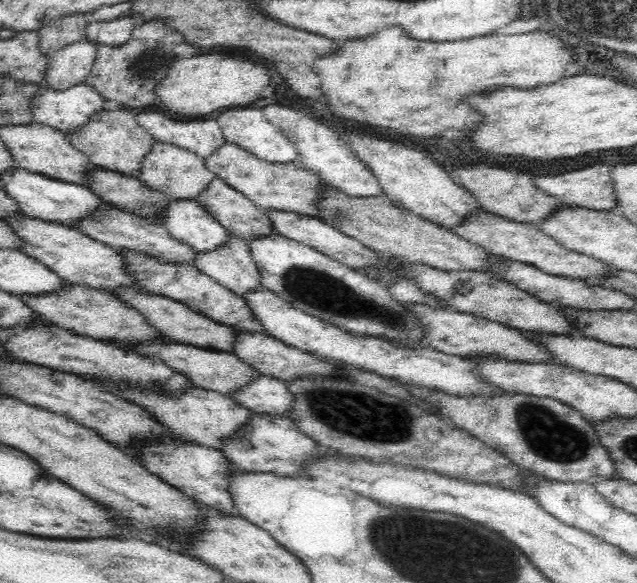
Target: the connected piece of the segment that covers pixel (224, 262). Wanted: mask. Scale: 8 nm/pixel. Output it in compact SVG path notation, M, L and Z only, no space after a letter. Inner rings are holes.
M230 234L227 242L208 253L195 253L193 265L225 289L240 296L261 288L259 270L251 258L248 241Z

